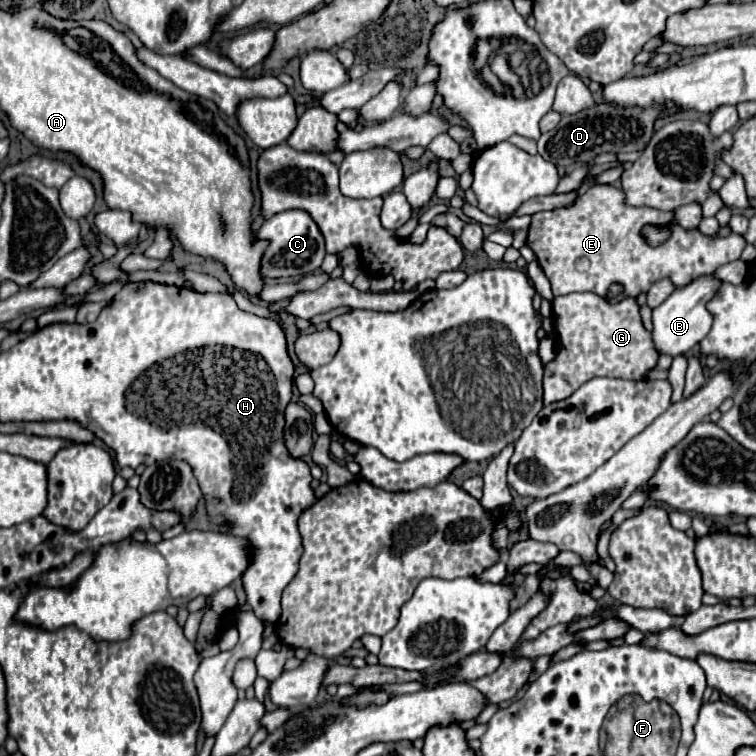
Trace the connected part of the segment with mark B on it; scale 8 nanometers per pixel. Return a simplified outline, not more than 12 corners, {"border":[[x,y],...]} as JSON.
{"border":[[713,275],[653,309],[657,353],[685,355],[709,333]]}

